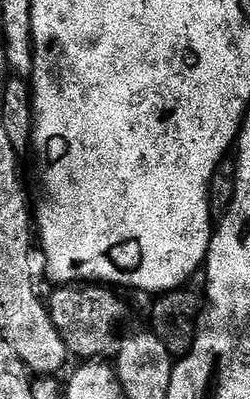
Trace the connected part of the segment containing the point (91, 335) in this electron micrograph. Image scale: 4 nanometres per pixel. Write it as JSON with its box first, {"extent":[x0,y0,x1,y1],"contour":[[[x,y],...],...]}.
{"extent":[47,282,125,362],"contour":[[[78,282],[75,284],[63,284],[52,289],[54,292],[50,294],[49,300],[47,296],[47,307],[49,309],[49,317],[55,326],[55,330],[59,330],[59,337],[66,344],[66,350],[69,354],[81,356],[82,361],[93,362],[98,358],[105,358],[105,355],[112,353],[115,348],[115,341],[118,339],[117,323],[125,316],[125,304],[116,296],[114,289],[109,286],[102,286],[97,282]]]}

